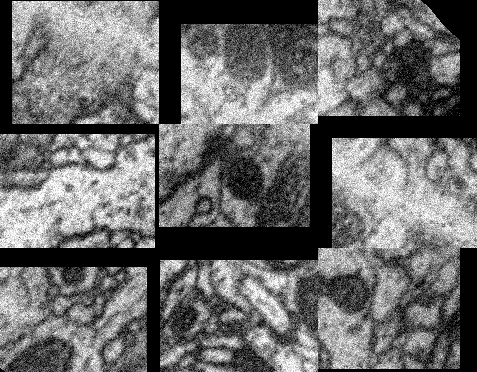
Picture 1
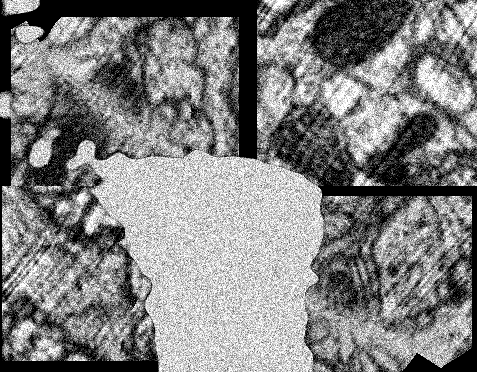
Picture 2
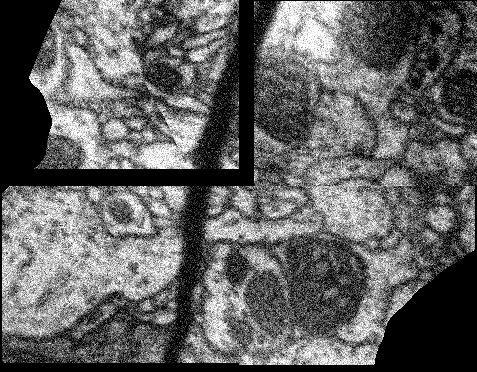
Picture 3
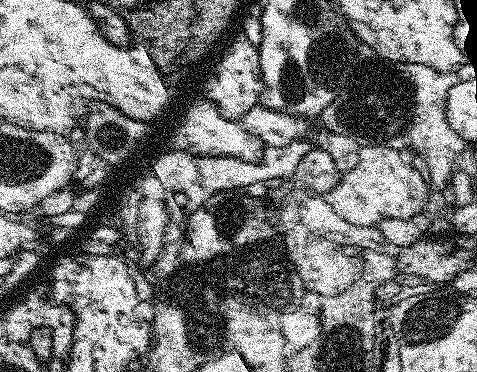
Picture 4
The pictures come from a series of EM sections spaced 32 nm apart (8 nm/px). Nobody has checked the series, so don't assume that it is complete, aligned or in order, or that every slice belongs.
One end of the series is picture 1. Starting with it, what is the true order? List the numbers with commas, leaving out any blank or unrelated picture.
1, 3, 4, 2

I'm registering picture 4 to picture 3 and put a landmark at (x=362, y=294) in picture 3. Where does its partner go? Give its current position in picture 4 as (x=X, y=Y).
(x=415, y=107)

